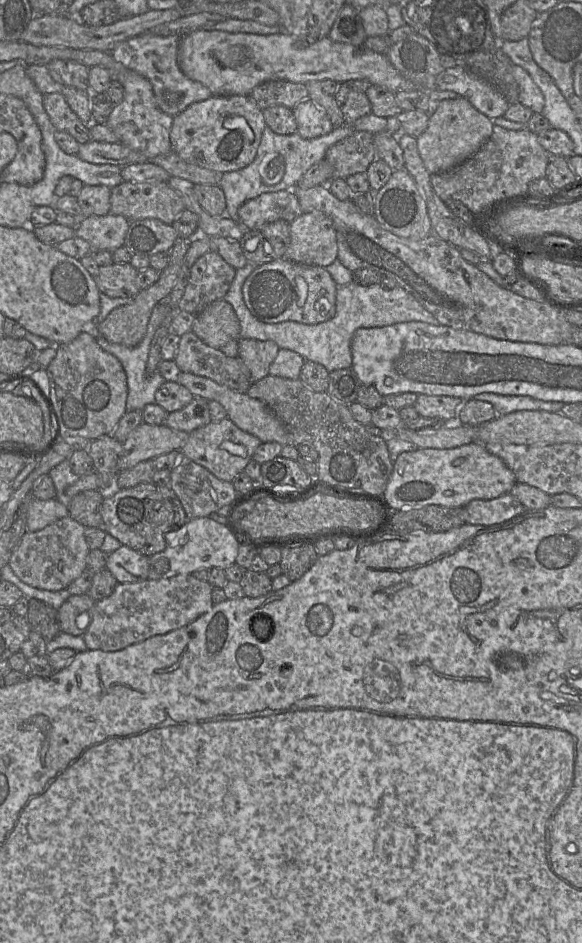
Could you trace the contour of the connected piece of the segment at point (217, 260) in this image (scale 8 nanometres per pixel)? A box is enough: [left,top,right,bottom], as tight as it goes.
[178,253,236,315]

